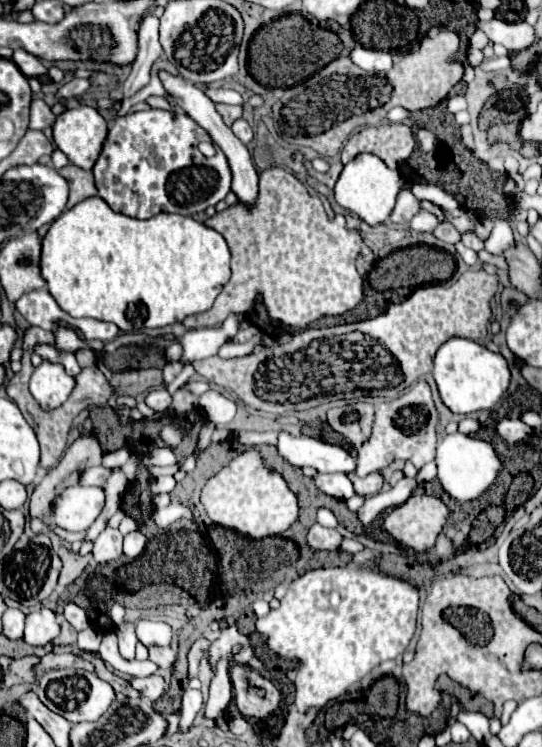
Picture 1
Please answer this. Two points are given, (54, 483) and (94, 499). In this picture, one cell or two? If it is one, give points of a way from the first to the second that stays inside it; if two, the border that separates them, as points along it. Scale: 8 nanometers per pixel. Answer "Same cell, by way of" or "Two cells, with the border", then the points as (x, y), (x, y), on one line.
Two cells, with the border (49, 520), (53, 499), (67, 487), (78, 484)

